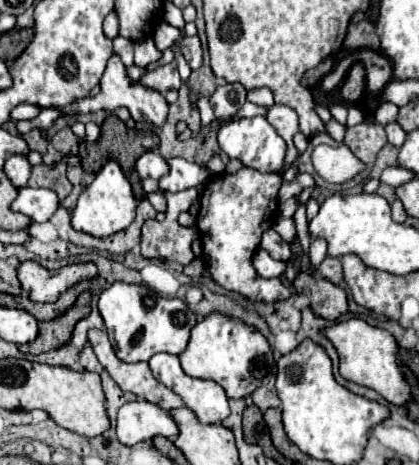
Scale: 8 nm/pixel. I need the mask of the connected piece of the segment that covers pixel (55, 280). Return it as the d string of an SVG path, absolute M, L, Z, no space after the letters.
M23 261L17 269L21 287L29 291L31 301L45 301L53 303L61 291L69 289L77 281L85 277L95 277L97 267L93 263L77 263L77 265L67 265L59 271L49 271L41 267L37 261Z

